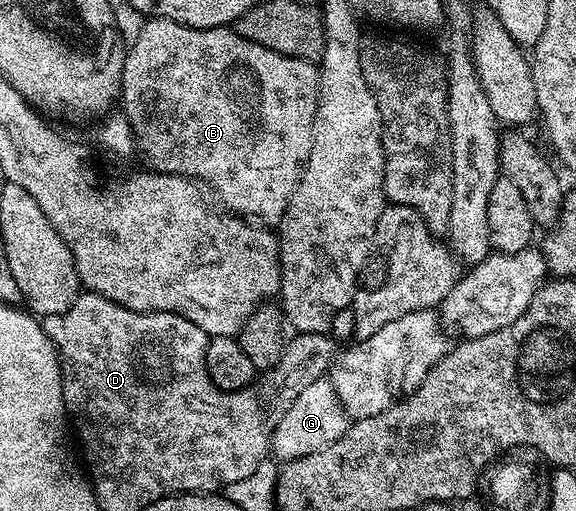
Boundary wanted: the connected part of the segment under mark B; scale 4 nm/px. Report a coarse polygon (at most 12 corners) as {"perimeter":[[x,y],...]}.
{"perimeter":[[148,17],[122,113],[153,172],[275,228],[316,63]]}

